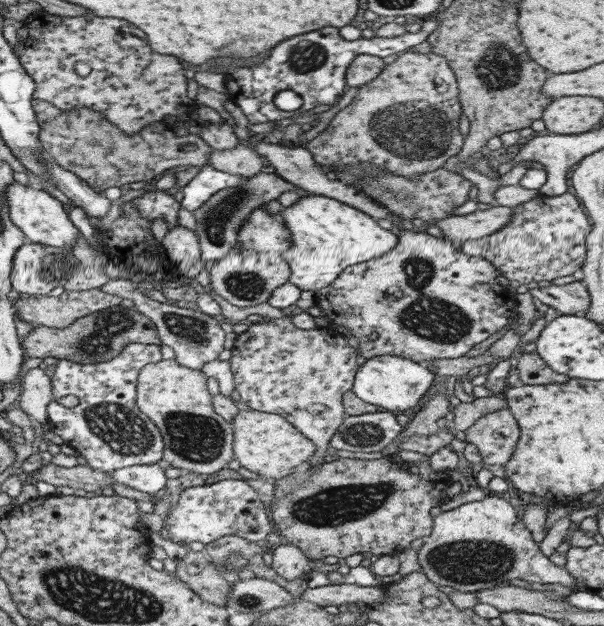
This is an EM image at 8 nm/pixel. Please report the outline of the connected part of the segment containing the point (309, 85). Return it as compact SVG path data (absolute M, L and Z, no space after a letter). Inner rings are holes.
M427 17L423 19L423 28L417 33L409 33L408 31L403 35L386 38L386 37L372 37L365 38L360 37L356 40L345 40L339 34L340 28L321 28L317 32L307 32L303 36L293 36L281 44L277 44L275 48L269 50L269 56L265 56L259 64L247 65L247 66L210 66L209 71L221 74L225 74L225 88L227 89L227 96L237 107L241 108L245 117L249 119L251 125L261 124L266 122L275 122L282 119L298 116L298 114L304 111L310 111L317 106L331 105L333 106L338 102L344 94L346 81L345 73L347 67L353 62L353 59L360 54L370 54L387 58L391 54L403 53L407 48L417 46L421 42L428 40L429 34L433 32L434 28L437 28L438 20L434 17ZM283 90L291 90L297 93L299 97L303 98L303 106L295 112L285 112L285 110L279 110L275 106L273 99Z

